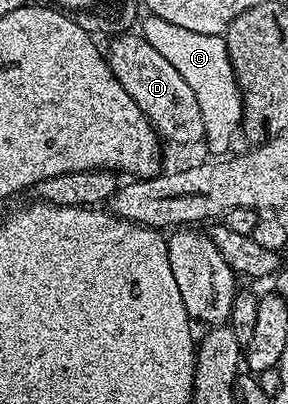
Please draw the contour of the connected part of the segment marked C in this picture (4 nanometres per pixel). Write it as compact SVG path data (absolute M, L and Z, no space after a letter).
M151 16L145 17L142 36L182 75L182 80L190 84L194 96L198 100L198 108L202 108L204 121L204 137L209 155L224 156L232 146L232 137L241 133L243 120L243 96L236 74L231 66L225 39L218 34L190 32L190 28L182 28L179 24L170 24L170 20L162 20Z

